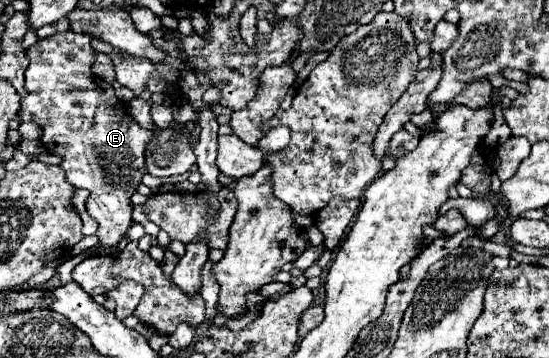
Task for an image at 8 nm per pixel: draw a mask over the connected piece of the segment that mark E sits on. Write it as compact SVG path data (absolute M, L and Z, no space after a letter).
M64 31L40 39L36 45L26 49L26 57L30 63L26 69L24 87L28 95L22 99L18 117L22 121L36 121L42 127L44 147L64 157L64 163L60 167L66 171L66 181L74 187L82 187L90 191L90 199L86 201L86 211L100 225L96 231L98 247L116 247L124 239L128 227L132 225L130 197L138 189L138 183L146 173L144 149L146 149L146 141L150 141L150 131L140 127L128 115L126 105L114 97L112 85L108 85L106 81L102 81L90 71L90 67L96 61L94 51L90 49L90 39L92 37L88 33Z

